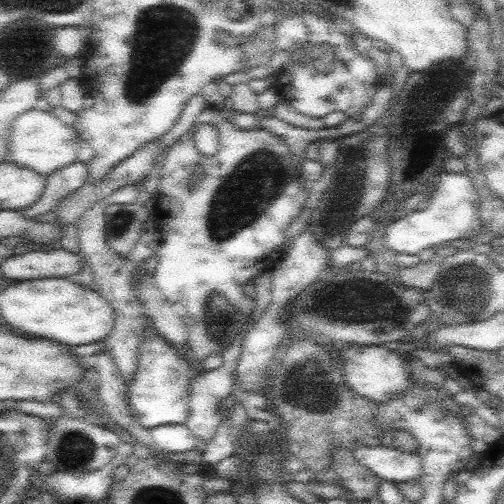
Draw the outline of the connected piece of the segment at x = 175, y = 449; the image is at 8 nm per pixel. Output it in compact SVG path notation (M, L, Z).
M162 424L149 431L155 446L166 453L184 453L195 449L197 439L186 424Z

